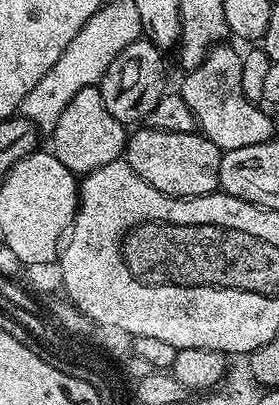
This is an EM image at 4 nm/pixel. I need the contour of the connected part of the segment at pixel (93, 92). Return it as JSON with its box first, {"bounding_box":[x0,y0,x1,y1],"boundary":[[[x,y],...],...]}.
{"bounding_box":[49,86,128,177],"boundary":[[[80,86],[73,101],[65,105],[65,113],[61,113],[57,125],[50,131],[49,147],[61,165],[82,177],[88,171],[101,169],[101,165],[109,165],[114,159],[120,158],[124,154],[128,134],[125,124],[117,121],[117,117],[105,109],[105,97],[101,97],[98,86]]]}

